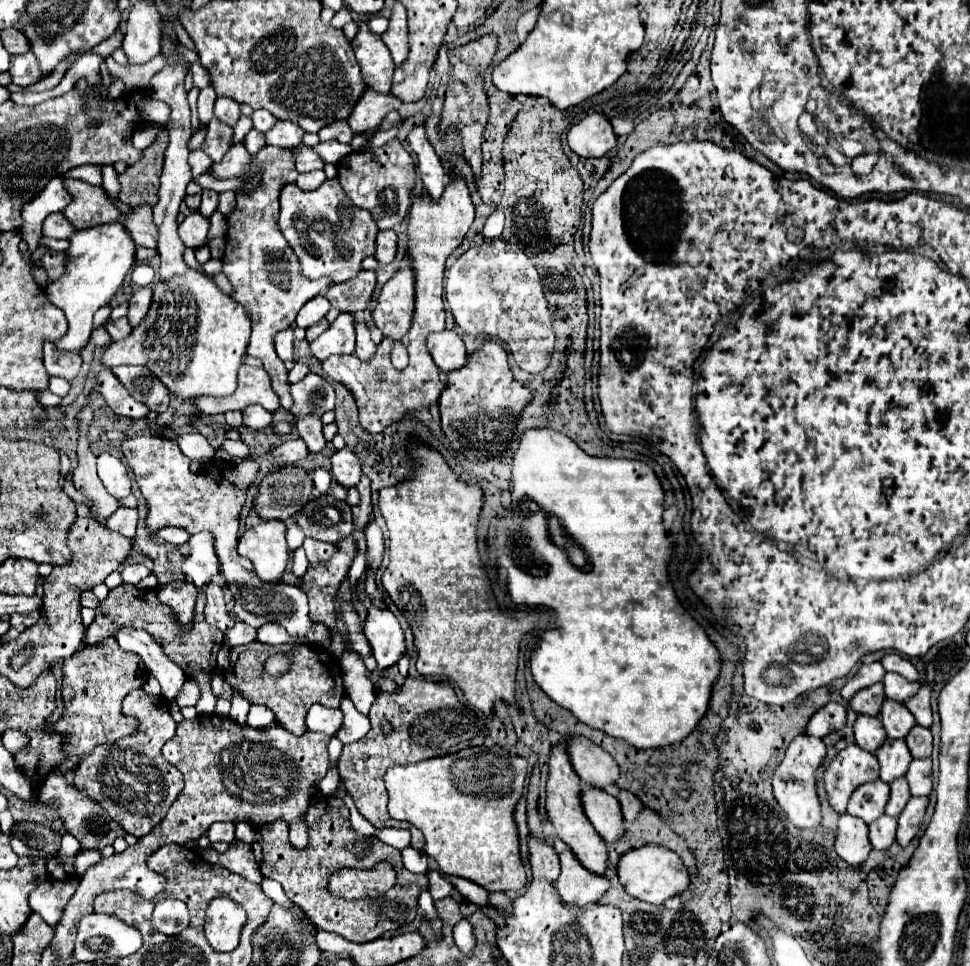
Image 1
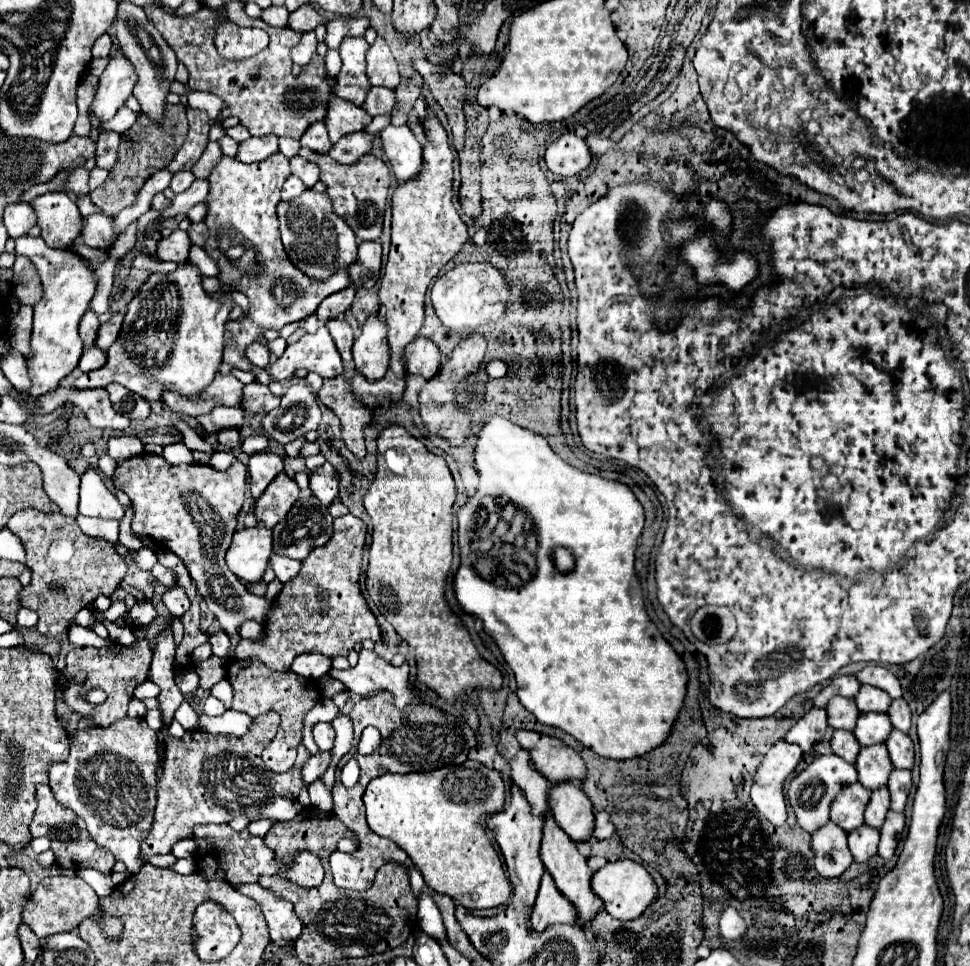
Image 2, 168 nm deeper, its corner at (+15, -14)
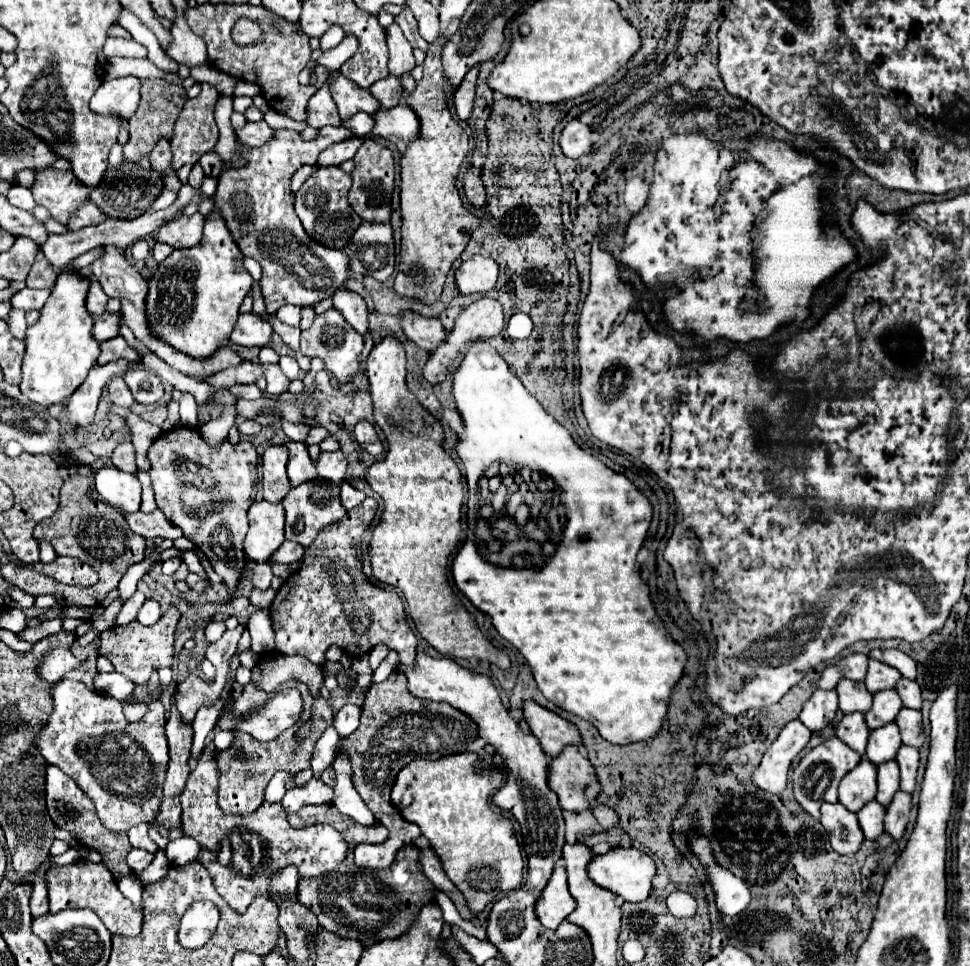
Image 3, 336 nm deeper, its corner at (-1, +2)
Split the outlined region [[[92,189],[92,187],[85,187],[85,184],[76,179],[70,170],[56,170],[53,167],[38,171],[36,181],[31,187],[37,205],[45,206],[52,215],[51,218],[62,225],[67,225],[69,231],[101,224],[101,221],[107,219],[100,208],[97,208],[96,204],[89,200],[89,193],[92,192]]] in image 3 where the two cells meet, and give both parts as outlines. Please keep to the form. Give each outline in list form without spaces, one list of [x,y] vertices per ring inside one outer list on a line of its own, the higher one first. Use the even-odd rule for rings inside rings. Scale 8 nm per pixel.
[[[46,168],[38,171],[31,187],[37,205],[45,206],[62,225],[67,225],[75,210],[89,200],[92,187],[85,187],[70,170]]]
[[[88,200],[84,205],[81,205],[80,209],[72,213],[67,227],[69,231],[80,230],[80,228],[85,228],[86,226],[101,224],[101,221],[106,219],[107,216],[100,211],[100,208],[97,208],[96,204]]]

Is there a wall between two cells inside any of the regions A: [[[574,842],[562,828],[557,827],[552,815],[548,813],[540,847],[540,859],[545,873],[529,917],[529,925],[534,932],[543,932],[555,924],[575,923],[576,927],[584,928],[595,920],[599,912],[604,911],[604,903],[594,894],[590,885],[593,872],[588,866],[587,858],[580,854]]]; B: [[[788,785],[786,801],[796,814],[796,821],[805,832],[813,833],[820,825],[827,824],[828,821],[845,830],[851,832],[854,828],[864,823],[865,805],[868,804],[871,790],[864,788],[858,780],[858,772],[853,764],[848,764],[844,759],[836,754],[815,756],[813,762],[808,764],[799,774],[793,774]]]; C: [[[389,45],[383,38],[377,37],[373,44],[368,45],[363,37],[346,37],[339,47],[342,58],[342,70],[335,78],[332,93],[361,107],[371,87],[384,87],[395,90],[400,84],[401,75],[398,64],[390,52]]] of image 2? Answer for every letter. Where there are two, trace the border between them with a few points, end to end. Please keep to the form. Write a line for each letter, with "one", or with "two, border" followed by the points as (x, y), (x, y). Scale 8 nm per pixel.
A: two, border (545, 871), (552, 879), (556, 890), (572, 905), (576, 913), (573, 919), (574, 922)
B: two, border (856, 781), (844, 785), (829, 803), (829, 820)
C: two, border (369, 45), (366, 50), (365, 61), (366, 77), (371, 86)

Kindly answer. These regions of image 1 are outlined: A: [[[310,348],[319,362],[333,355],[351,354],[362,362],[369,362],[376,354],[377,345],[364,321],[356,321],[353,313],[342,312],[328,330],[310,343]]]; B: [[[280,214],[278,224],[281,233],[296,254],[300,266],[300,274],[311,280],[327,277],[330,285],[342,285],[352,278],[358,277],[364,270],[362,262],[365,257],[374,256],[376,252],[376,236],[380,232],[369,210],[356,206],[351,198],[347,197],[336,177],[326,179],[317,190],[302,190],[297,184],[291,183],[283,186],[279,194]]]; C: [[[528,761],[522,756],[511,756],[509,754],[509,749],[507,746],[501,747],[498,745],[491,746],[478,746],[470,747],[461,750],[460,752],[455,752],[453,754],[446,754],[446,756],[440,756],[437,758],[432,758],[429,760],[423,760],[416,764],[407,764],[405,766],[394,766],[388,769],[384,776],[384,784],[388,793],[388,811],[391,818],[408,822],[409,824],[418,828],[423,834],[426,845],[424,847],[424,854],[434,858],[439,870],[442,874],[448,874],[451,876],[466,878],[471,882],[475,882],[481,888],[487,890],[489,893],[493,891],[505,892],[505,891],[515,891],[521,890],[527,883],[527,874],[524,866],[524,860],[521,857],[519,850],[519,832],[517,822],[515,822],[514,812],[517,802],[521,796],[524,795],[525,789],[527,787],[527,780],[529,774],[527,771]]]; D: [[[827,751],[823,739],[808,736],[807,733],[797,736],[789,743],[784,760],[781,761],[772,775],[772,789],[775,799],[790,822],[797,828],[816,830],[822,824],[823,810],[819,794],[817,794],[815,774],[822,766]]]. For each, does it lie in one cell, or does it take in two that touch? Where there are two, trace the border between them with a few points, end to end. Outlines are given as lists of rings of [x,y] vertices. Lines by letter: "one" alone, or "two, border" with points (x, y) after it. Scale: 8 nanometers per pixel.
A: two, border (357, 321), (355, 325), (356, 340), (354, 353)
B: one
C: one
D: one

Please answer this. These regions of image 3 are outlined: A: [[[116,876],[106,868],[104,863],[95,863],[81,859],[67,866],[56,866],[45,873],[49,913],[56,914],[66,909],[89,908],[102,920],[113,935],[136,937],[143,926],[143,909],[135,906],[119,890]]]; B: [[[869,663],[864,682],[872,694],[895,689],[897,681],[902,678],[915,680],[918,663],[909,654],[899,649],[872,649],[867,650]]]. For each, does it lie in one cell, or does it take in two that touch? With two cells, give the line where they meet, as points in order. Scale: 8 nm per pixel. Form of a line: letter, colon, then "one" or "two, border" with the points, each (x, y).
A: one
B: two, border (869, 659), (877, 659), (887, 665), (891, 665), (903, 677)

